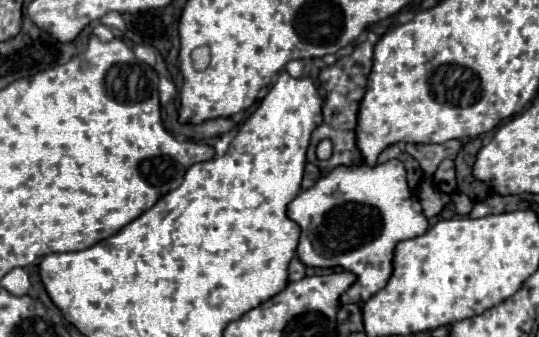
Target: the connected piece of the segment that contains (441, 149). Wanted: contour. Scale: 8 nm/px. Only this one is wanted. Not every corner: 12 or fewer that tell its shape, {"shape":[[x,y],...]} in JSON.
{"shape":[[459,140],[445,144],[407,144],[427,174],[435,174],[445,158],[455,158]]}

